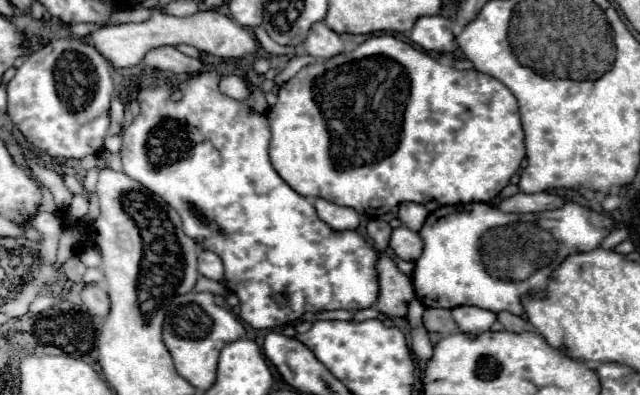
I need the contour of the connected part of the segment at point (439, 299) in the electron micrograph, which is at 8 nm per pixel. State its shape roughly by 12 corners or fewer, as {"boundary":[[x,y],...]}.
{"boundary":[[438,207],[412,285],[424,307],[524,315],[612,219]]}

